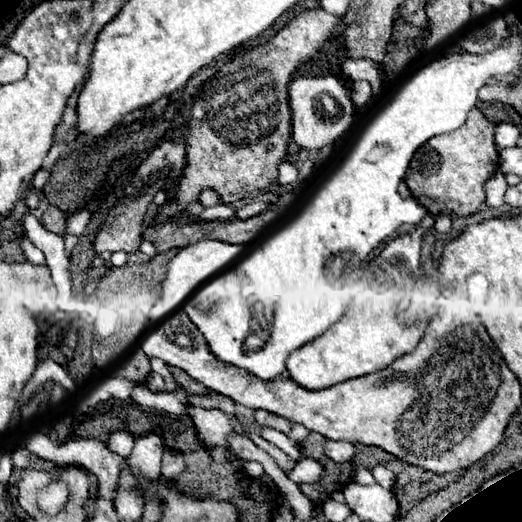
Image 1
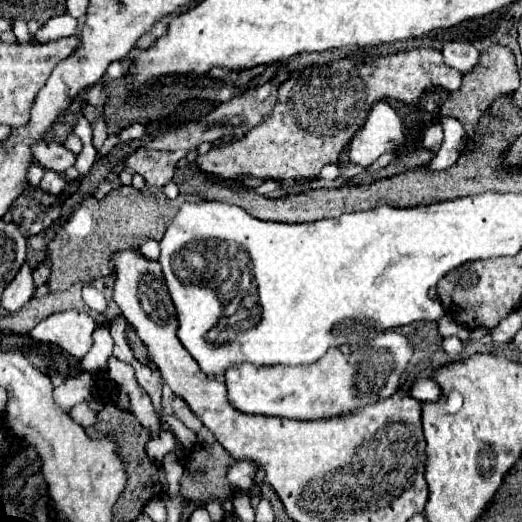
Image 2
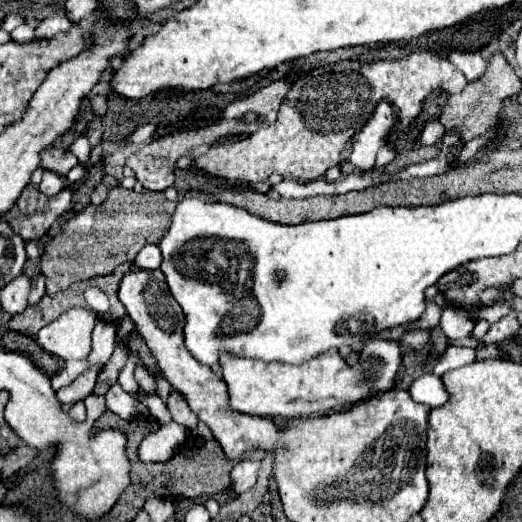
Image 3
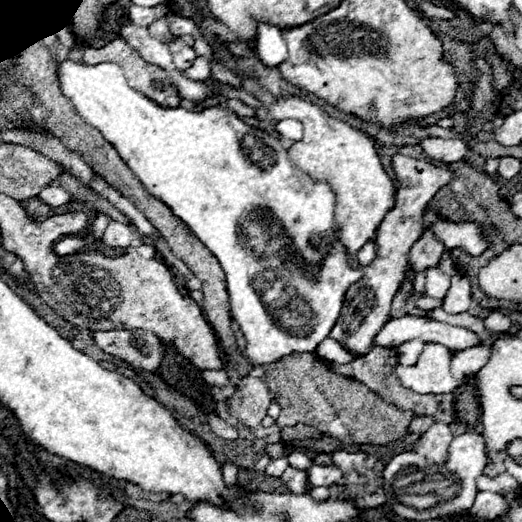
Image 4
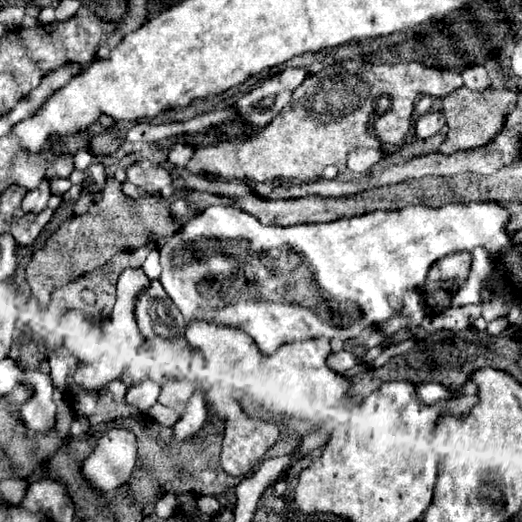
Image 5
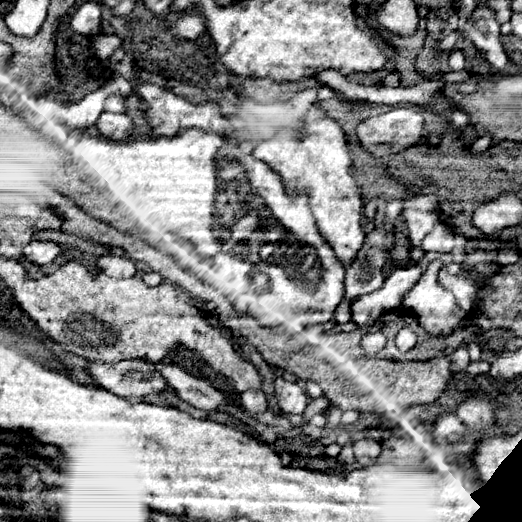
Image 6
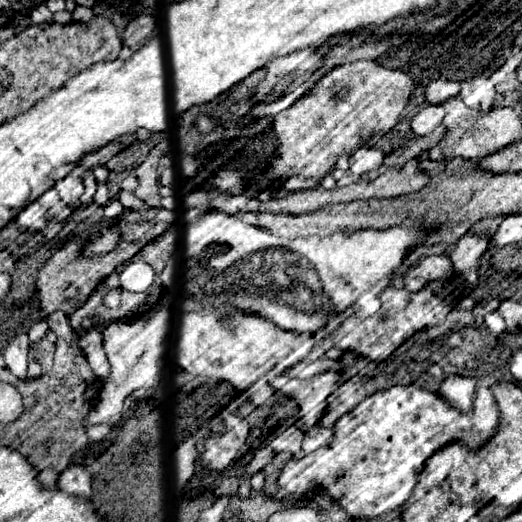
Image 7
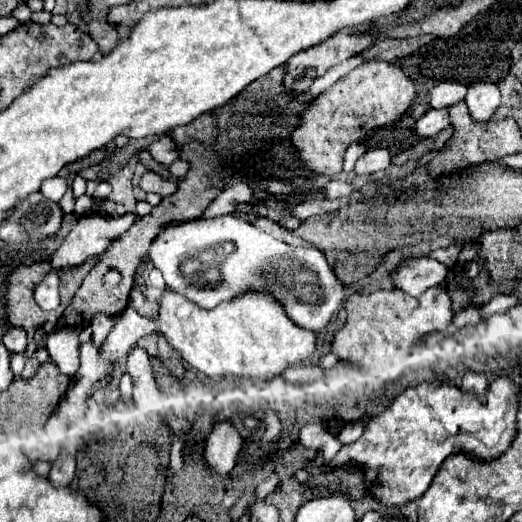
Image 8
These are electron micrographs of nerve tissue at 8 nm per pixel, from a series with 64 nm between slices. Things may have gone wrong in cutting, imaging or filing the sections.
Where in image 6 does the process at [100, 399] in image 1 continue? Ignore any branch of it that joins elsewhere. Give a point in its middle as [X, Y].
[435, 308]

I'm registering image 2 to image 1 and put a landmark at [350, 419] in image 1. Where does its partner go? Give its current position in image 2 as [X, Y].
[261, 452]

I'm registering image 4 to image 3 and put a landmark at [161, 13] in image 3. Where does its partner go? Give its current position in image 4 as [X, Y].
[115, 485]

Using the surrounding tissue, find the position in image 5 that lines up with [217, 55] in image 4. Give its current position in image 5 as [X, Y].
[448, 341]

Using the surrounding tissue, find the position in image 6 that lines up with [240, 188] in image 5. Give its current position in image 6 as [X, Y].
[230, 328]

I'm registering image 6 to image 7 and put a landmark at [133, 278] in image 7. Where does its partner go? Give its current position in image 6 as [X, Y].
[377, 340]

